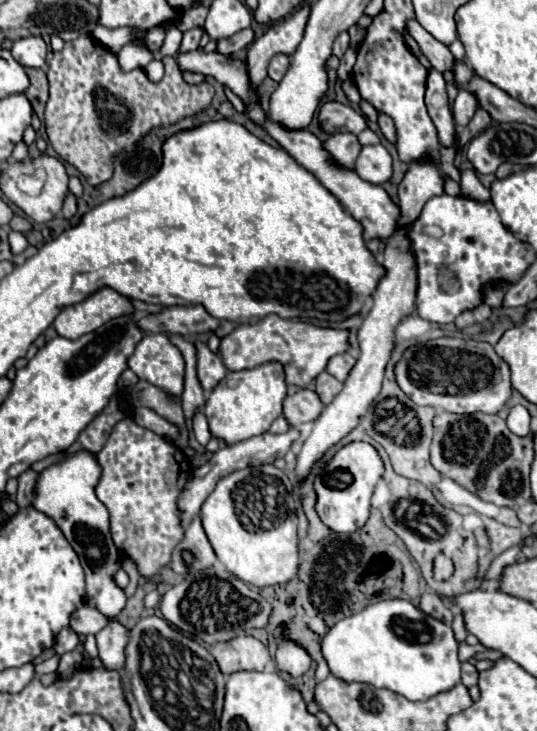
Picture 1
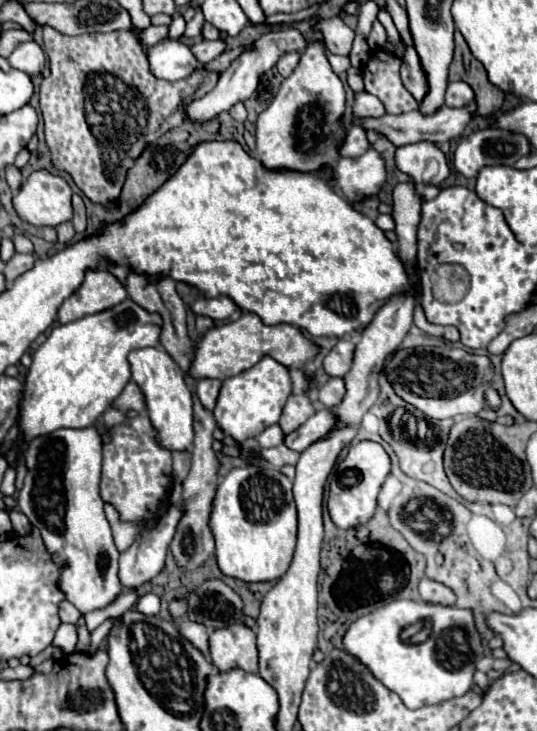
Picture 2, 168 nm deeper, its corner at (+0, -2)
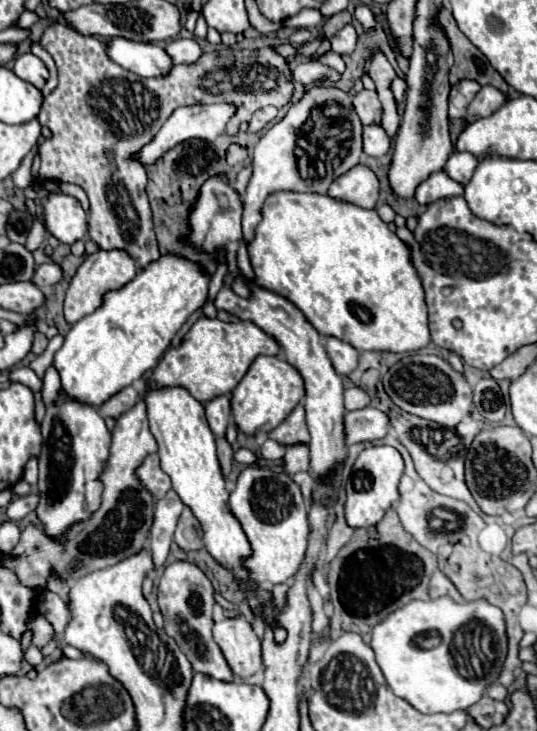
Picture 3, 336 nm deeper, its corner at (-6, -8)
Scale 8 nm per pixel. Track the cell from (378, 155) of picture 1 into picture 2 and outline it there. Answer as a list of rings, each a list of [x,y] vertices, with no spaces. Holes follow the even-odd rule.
[[[370,148],[358,158],[340,158],[332,174],[332,186],[348,202],[354,200],[354,194],[358,196],[378,194],[384,180],[386,180],[386,164],[380,152],[376,152],[374,148]]]

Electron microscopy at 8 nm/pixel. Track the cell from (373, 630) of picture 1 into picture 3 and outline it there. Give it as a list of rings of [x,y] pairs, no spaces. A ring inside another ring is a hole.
[[[444,596],[426,602],[412,600],[410,604],[394,610],[384,622],[374,626],[370,646],[376,654],[376,662],[388,686],[396,696],[410,702],[422,714],[450,714],[456,710],[466,712],[472,704],[476,704],[486,692],[486,678],[488,686],[498,682],[498,676],[502,672],[508,654],[508,636],[506,636],[504,614],[498,606],[492,606],[486,600],[472,600],[458,604],[448,596]]]

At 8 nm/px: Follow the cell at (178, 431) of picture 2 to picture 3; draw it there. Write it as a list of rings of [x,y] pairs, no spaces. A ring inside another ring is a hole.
[[[146,386],[144,390],[146,406],[148,406],[148,420],[150,420],[150,432],[154,434],[158,442],[158,456],[162,470],[170,476],[174,492],[180,496],[180,500],[192,510],[196,520],[202,528],[202,544],[206,552],[222,564],[226,570],[232,572],[234,582],[248,594],[246,602],[252,610],[254,620],[262,622],[262,626],[270,626],[274,634],[274,642],[282,644],[286,640],[286,630],[278,626],[276,616],[278,610],[272,606],[272,592],[262,588],[258,582],[250,580],[248,568],[242,566],[242,560],[252,556],[250,542],[238,522],[238,518],[230,512],[226,490],[226,480],[220,470],[220,462],[216,458],[216,438],[206,422],[204,404],[194,400],[184,388],[162,388],[154,390]]]

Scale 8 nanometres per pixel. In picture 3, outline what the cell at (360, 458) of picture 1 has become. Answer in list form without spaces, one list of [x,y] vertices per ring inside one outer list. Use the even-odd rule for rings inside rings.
[[[370,446],[360,452],[352,466],[350,486],[346,488],[346,522],[352,528],[368,528],[382,520],[386,510],[398,500],[398,482],[404,474],[404,460],[392,446]]]

